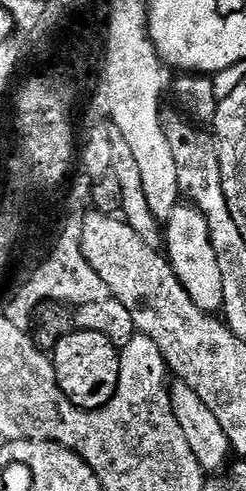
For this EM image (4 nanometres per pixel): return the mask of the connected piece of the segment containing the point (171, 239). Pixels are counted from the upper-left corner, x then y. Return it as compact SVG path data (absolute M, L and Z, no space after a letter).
M177 204L166 223L162 238L166 246L168 242L168 250L166 249L168 263L172 265L176 279L183 284L184 291L190 296L190 300L205 314L215 315L224 304L222 268L218 268L218 256L214 256L206 220L195 206Z

